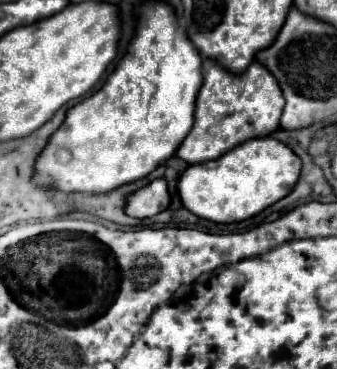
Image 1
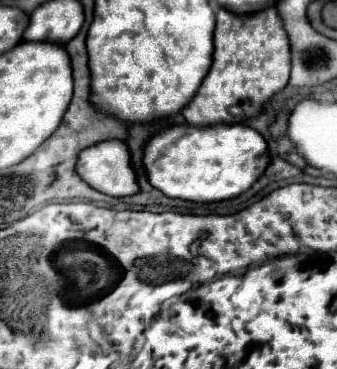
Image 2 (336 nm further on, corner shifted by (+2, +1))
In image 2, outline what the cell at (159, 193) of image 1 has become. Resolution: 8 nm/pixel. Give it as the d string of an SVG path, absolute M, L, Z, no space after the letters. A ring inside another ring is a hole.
M104 141L80 153L78 175L96 191L112 197L140 193L136 173L130 165L130 151L122 141Z

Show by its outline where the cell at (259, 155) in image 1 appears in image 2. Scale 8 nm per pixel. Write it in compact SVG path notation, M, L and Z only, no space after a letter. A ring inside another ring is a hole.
M178 125L164 129L144 147L144 167L152 187L166 197L194 203L216 203L246 193L270 165L264 137L248 125L216 125L214 129L192 129Z

